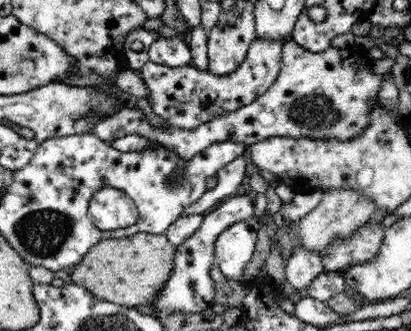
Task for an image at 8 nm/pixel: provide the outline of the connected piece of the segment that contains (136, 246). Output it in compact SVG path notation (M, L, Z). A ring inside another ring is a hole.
M136 233L129 237L106 239L96 243L74 269L70 280L83 286L96 299L120 306L136 307L153 304L174 269L176 246L165 234Z

